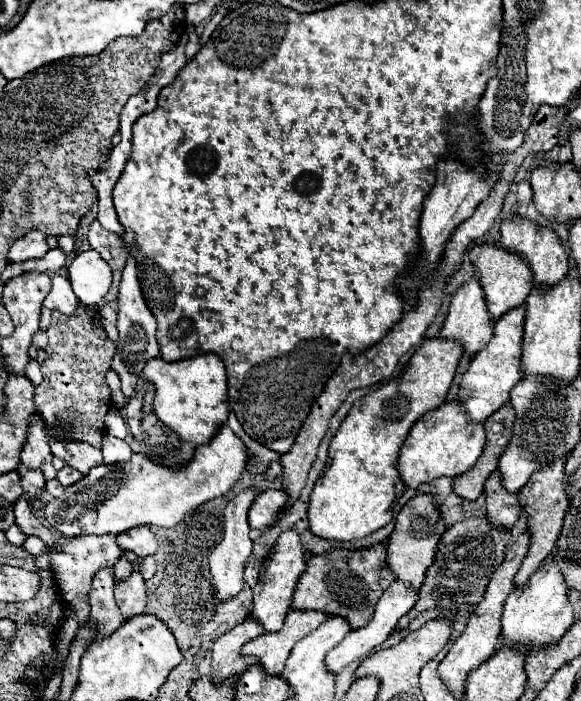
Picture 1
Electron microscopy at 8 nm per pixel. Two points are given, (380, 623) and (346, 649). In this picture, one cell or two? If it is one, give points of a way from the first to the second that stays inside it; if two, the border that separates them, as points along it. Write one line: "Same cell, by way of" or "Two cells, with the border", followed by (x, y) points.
Same cell, by way of (363, 640)

